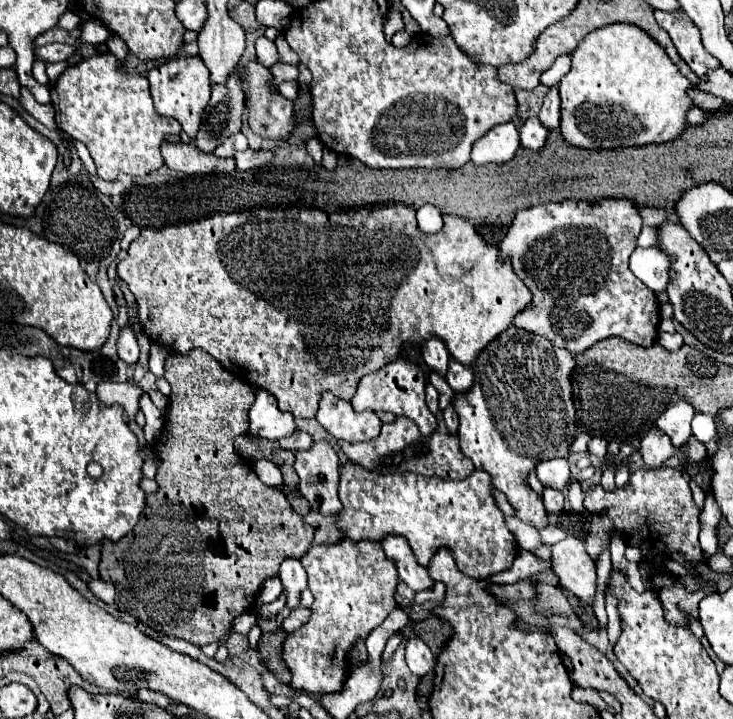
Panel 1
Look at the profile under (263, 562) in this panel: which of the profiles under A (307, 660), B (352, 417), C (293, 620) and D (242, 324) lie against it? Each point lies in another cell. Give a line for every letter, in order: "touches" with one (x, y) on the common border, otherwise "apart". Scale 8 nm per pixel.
A: touches (304, 553)
B: apart
C: apart
D: touches (217, 361)

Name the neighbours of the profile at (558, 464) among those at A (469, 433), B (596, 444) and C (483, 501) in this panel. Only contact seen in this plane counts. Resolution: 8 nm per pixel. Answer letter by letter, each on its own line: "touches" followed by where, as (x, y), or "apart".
A: touches (549, 459)
B: apart
C: apart

